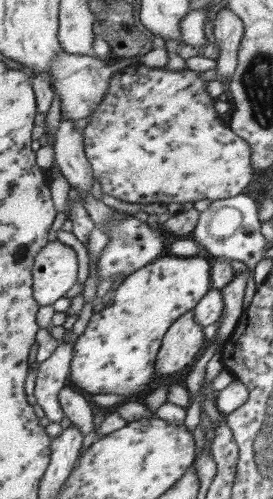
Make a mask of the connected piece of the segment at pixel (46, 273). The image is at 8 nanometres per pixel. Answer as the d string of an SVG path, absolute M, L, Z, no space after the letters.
M59 241L39 251L32 267L33 297L39 306L54 304L75 285L77 259L75 250Z

